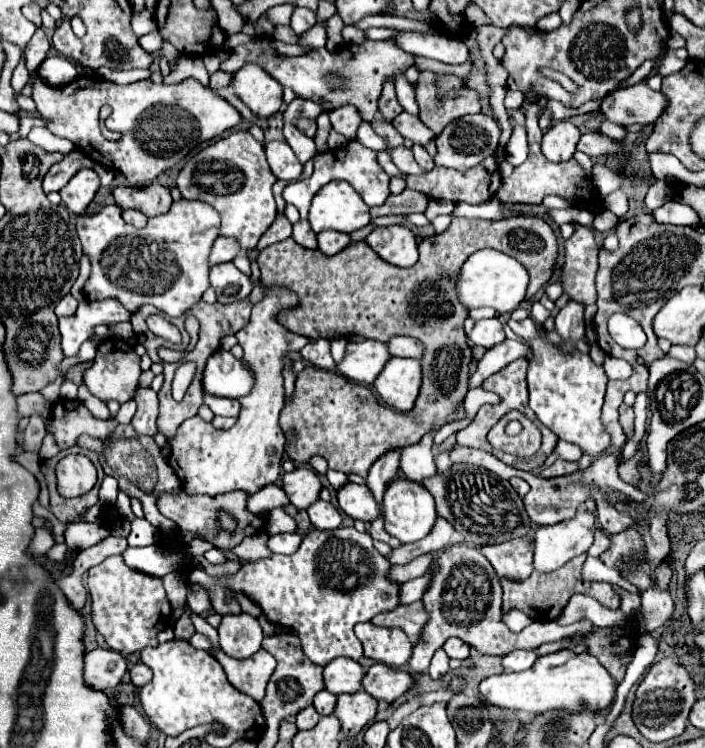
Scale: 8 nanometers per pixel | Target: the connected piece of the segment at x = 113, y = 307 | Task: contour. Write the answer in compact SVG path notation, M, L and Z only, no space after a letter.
M82 299L74 315L60 317L60 335L62 335L62 351L66 357L78 353L80 345L94 335L96 325L114 325L130 320L130 312L118 299L104 301L88 301Z

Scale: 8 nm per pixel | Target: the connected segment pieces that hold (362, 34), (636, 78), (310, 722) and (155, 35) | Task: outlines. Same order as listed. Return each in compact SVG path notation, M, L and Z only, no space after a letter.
M344 27L342 37L344 37L346 43L364 43L366 41L366 31L362 31L358 27Z
M646 60L633 74L628 77L626 81L623 81L617 89L622 89L624 87L628 87L630 85L634 85L643 80L652 70L654 66L654 61Z
M310 705L310 707L302 709L302 711L296 715L296 727L298 727L298 729L310 729L310 727L314 727L314 725L318 723L318 719L320 719L320 715L318 715L316 709Z
M152 31L152 33L144 35L144 37L140 37L138 43L140 43L140 47L142 47L144 51L148 51L148 53L158 53L158 51L160 51L160 43L162 43L162 37L160 37L158 31Z

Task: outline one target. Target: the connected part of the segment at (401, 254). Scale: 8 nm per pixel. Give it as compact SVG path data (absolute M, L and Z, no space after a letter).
M402 225L376 227L366 237L366 243L390 265L412 267L418 261L416 237L408 227Z

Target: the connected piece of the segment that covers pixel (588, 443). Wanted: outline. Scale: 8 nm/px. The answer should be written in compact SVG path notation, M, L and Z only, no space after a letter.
M528 317L524 321L508 321L510 329L528 339L528 347L532 349L532 355L528 357L528 391L530 391L530 409L536 413L536 417L558 435L558 439L574 443L582 449L584 455L596 457L602 451L610 447L610 435L600 423L600 409L604 401L604 391L608 377L602 367L594 365L588 353L558 353L552 343L542 341L536 337L540 331L536 323Z

